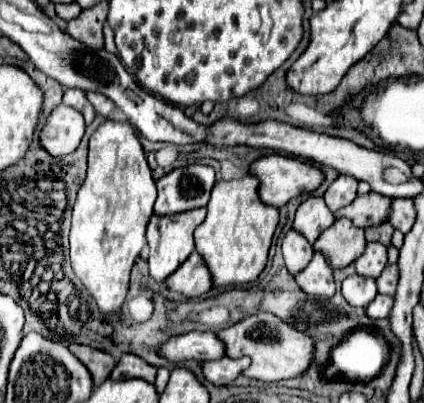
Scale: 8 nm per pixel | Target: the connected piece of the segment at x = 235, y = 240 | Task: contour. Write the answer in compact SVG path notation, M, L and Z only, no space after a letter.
M244 175L240 179L216 181L208 203L204 223L194 231L196 251L212 271L214 285L244 285L254 281L266 267L272 235L278 227L278 209L268 207L258 197L258 179Z

